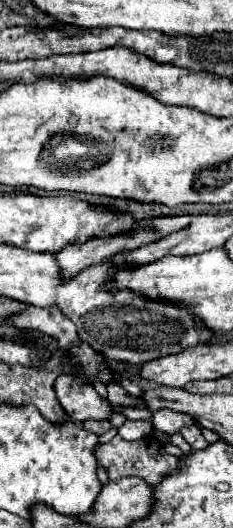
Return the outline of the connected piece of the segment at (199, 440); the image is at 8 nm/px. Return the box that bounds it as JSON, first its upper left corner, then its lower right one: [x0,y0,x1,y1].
[180,426,209,450]

